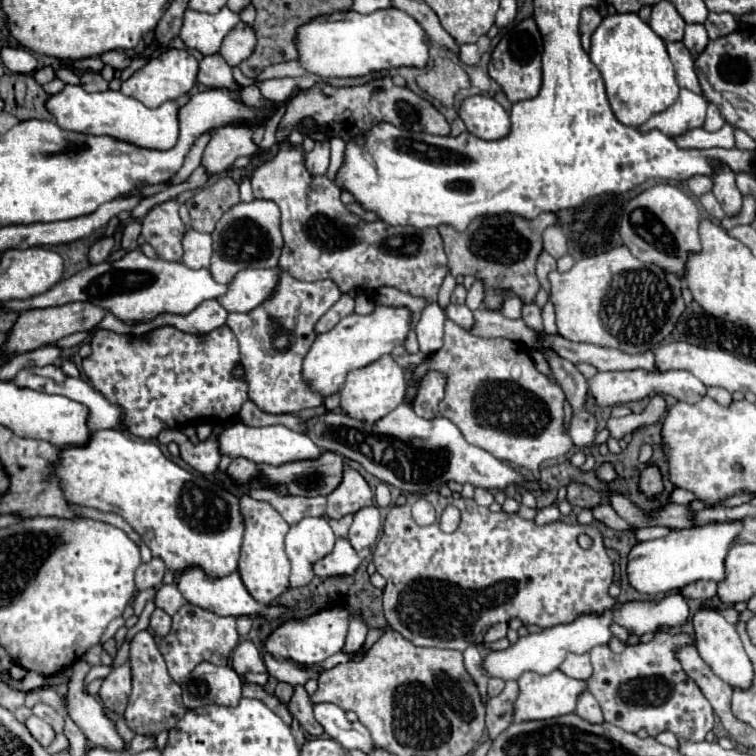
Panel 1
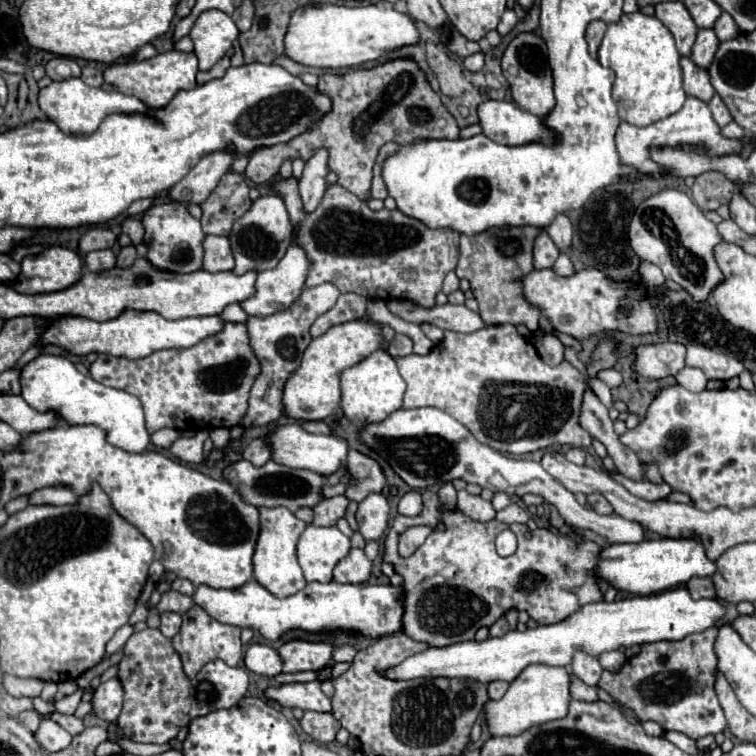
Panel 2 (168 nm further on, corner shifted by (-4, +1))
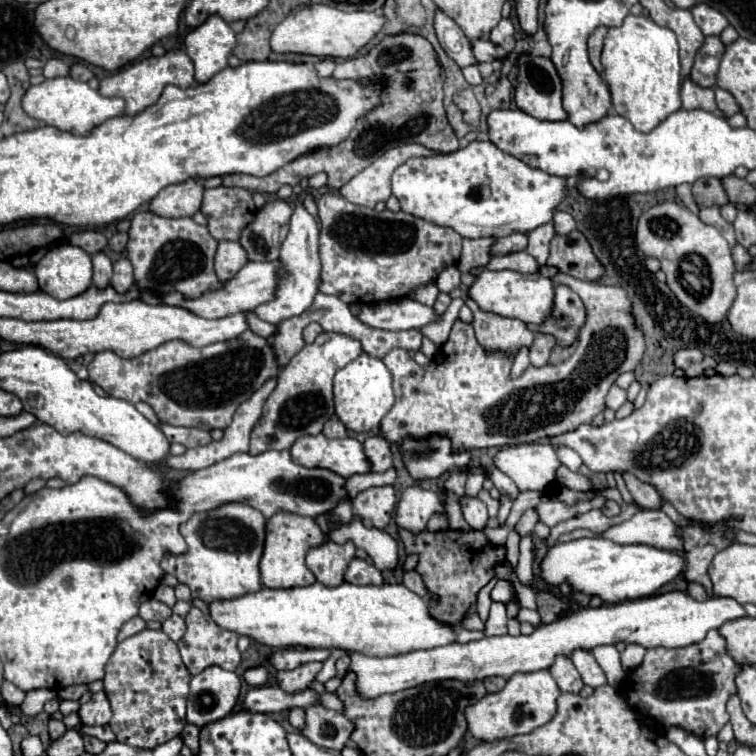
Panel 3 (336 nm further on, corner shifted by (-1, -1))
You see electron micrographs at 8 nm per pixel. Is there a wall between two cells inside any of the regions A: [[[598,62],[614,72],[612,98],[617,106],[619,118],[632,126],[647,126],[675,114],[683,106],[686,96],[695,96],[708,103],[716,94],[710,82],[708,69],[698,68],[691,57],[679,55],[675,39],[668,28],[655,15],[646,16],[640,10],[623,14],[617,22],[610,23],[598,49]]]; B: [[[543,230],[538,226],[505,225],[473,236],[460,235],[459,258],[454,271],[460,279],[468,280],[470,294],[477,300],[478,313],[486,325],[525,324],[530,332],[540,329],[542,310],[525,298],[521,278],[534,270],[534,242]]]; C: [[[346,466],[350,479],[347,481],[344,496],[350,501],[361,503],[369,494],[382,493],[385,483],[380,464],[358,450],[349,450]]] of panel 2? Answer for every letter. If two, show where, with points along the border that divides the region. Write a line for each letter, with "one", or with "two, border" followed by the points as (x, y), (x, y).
A: two, border (682, 56), (679, 59), (681, 85), (686, 95)
B: one
C: one

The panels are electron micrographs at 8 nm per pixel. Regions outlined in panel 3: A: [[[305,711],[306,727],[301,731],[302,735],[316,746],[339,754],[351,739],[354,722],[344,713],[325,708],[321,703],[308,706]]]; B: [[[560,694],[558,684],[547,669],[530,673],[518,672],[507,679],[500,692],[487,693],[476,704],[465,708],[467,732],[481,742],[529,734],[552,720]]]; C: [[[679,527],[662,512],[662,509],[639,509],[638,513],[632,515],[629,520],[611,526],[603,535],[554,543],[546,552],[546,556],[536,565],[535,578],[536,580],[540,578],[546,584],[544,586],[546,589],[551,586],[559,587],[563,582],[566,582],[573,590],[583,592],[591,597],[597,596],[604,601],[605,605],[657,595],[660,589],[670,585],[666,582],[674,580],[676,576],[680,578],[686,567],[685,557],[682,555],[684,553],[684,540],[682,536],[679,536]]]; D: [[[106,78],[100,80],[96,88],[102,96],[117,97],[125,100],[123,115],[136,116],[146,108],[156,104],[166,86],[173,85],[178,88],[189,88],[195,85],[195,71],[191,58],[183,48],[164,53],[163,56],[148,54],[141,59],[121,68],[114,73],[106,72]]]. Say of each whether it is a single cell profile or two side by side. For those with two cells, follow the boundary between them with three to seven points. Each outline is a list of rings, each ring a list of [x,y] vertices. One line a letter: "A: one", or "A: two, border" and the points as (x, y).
A: one
B: one
C: two, border (603, 536), (618, 543), (645, 543), (662, 549), (678, 551), (681, 554)
D: one

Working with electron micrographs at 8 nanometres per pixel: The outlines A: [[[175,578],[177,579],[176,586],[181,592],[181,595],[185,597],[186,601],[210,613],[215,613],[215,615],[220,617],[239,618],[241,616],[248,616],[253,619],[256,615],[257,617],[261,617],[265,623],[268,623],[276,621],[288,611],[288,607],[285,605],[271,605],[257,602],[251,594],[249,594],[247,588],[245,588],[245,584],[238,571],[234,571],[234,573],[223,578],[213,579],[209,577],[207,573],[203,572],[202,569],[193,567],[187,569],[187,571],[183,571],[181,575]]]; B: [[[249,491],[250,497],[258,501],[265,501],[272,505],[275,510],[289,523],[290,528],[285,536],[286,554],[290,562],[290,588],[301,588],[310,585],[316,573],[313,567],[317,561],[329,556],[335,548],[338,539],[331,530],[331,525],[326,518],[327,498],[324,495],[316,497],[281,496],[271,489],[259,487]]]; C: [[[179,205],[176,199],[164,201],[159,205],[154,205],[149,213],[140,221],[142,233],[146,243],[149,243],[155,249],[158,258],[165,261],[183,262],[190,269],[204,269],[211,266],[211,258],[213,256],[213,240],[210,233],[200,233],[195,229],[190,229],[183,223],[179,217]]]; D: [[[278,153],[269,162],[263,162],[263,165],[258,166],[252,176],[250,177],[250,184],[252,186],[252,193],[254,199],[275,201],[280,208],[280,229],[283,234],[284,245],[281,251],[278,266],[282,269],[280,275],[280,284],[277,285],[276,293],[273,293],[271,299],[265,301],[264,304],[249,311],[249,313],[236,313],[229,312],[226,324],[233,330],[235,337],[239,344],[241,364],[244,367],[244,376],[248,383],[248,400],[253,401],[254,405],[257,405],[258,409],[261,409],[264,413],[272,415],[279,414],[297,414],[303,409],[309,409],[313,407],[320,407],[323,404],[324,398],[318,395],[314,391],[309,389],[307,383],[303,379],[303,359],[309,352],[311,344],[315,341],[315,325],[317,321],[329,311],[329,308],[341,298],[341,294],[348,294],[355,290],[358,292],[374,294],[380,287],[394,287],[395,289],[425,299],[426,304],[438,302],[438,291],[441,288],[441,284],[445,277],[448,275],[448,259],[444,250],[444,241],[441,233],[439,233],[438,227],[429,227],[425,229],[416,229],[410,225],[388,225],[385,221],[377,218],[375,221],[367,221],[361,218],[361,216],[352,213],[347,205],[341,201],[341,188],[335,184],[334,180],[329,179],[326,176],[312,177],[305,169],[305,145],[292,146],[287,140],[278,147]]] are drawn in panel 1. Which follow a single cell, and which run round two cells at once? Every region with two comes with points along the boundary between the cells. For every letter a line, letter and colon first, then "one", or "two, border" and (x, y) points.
A: one
B: two, border (324, 517), (305, 516), (290, 526)
C: two, border (189, 228), (181, 240), (183, 246), (182, 261)
D: two, border (282, 272), (285, 271), (291, 276), (305, 281), (328, 278), (342, 293)

